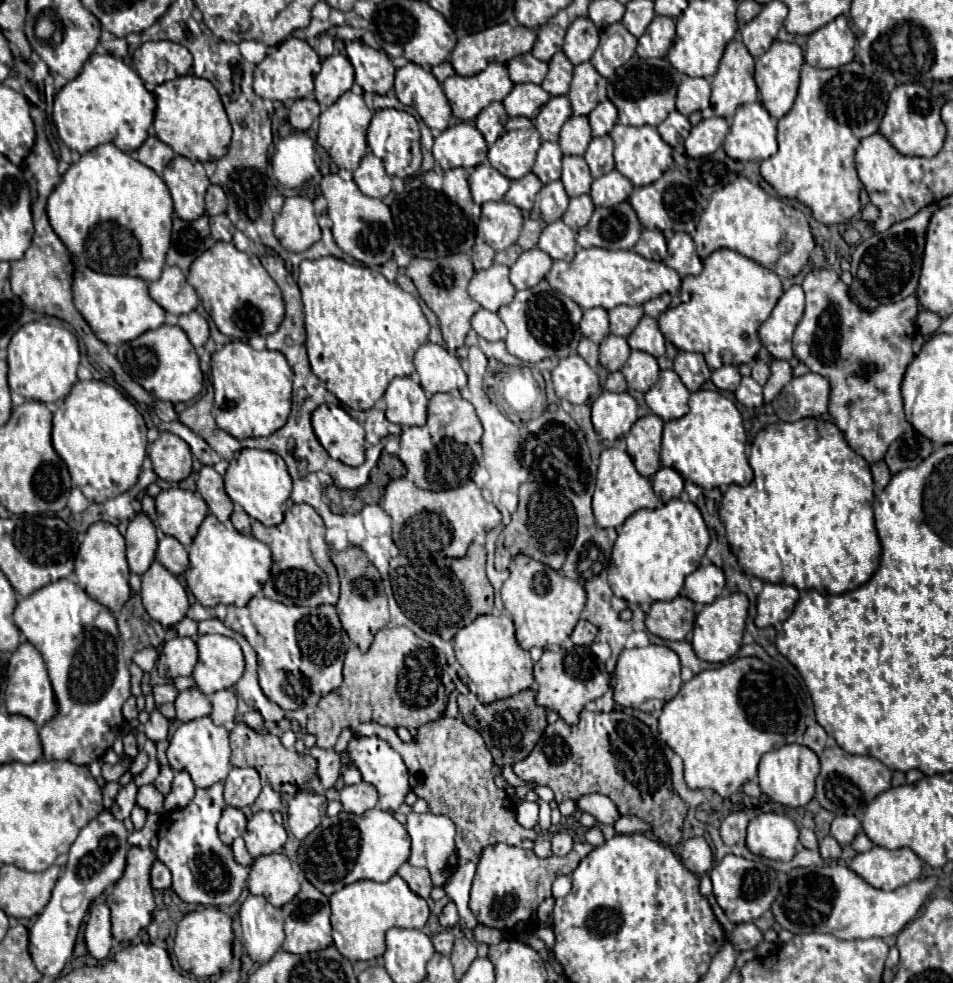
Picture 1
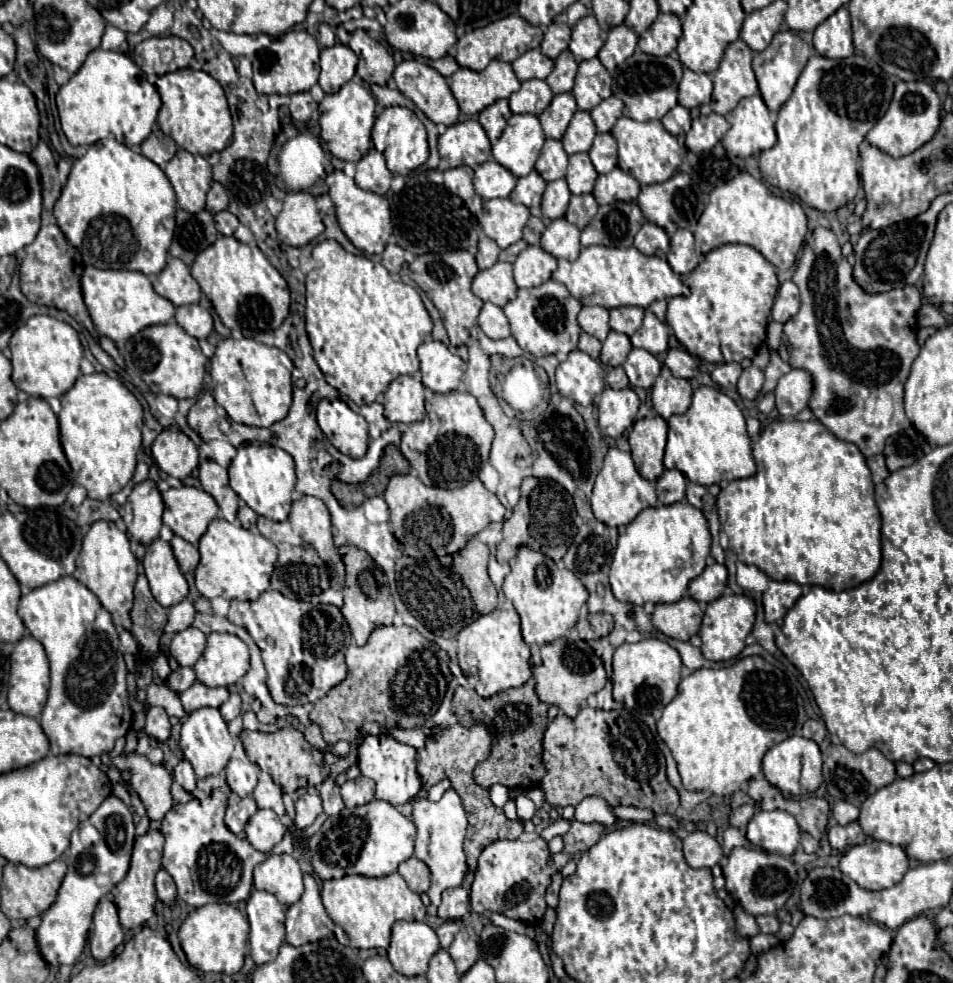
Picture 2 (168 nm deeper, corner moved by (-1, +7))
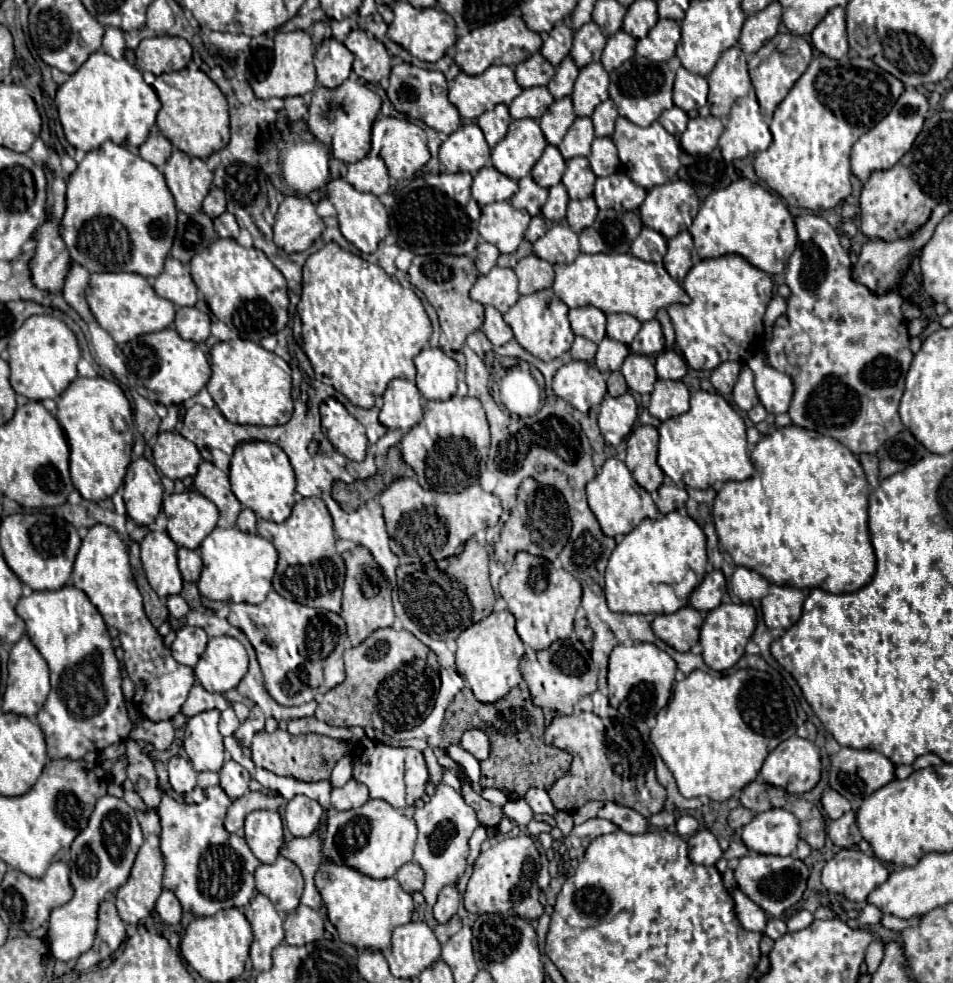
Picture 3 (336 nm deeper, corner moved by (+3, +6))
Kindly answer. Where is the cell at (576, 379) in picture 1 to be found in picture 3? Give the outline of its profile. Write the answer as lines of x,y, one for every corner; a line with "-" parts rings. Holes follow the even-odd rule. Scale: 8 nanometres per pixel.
571,361
555,373
553,391
557,397
565,399
581,413
587,413
603,401
607,395
607,385
595,365

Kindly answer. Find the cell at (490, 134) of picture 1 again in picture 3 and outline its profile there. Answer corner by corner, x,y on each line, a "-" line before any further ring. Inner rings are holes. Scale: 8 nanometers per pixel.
497,105
495,109
485,111
477,119
477,125
485,133
485,139
491,147
495,147
497,141
501,141
505,137
509,123
511,123
511,115
509,115
509,109
505,105

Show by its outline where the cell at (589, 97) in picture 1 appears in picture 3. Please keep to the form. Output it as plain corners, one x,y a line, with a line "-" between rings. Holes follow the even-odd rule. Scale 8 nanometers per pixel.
591,63
583,67
579,71
579,77
575,81
575,91
571,95
575,115
591,117
595,107
605,99
609,99
607,87
609,87
609,75
601,63

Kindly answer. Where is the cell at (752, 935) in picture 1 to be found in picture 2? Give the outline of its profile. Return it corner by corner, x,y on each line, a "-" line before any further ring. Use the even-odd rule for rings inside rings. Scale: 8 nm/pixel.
765,914
765,916
757,916
757,926
759,926
759,932
761,934
775,934
779,928
777,928
777,916
773,914

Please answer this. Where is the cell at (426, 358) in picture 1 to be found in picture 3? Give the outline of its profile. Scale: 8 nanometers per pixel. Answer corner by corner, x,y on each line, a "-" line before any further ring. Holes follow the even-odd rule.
425,347
415,357
417,389
425,399
447,401
457,393
459,365
441,349

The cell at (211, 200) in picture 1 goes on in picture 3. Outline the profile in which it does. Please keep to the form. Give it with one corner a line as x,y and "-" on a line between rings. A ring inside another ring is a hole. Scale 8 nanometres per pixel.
213,187
213,189
209,191
209,195
205,197
205,201
203,201
203,211
205,211
211,219
219,217
219,215
225,211
225,193
223,193
221,189

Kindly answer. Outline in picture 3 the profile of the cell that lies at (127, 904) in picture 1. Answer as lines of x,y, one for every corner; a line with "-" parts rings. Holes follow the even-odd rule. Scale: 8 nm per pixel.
147,809
145,813
139,813
139,823
141,823
141,829
143,829
143,837
145,837
145,843
143,847
139,849
137,853
137,859
135,859
135,865
131,869
131,877
129,881
117,891
117,909
119,909
119,915
125,923
139,923
143,917
147,917
153,909
155,909
155,901
157,897
161,895
163,891
163,857
161,857
161,849
159,849
159,835
161,835
161,825
159,825
159,815
157,815
157,809

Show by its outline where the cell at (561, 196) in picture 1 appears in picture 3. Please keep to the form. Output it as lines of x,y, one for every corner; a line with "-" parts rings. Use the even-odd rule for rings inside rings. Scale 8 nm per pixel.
557,183
557,185
553,185
553,187
549,189
549,199
547,199
547,203
543,205
541,213
543,213
545,219
559,223
559,221
565,217
567,203
569,203
569,195
567,195
565,185
563,185
563,183

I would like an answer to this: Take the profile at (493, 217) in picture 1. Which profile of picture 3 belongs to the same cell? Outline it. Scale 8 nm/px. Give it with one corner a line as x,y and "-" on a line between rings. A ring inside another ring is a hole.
499,201
483,207
479,235
487,243
493,243
501,253
515,253
529,221
531,215
527,211
511,207
509,201

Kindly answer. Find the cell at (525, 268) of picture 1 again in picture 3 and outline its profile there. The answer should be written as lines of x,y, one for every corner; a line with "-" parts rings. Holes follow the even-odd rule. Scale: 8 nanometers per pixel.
529,255
521,259
515,267
517,279
519,279
519,293
531,295
535,291
547,289
553,285
553,265
539,259
537,255

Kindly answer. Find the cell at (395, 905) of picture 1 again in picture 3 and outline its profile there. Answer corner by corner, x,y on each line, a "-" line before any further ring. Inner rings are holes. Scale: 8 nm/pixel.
323,859
315,873
315,885
327,907
329,921
339,931
339,939
357,949
387,949
391,945
387,941
391,939
393,929
411,921
413,899
401,889
399,881
393,877
379,881
363,875
353,867
337,865

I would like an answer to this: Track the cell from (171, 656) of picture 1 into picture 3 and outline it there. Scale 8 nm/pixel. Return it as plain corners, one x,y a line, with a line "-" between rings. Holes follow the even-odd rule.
185,625
177,631
177,637
171,645
171,651
173,651
173,657
183,663
183,665
189,665
189,667
195,667
199,657
203,655
205,647
207,647
207,633
201,629
201,627
191,627
191,625

